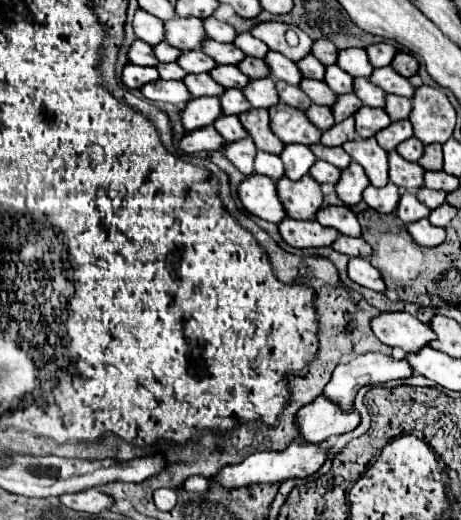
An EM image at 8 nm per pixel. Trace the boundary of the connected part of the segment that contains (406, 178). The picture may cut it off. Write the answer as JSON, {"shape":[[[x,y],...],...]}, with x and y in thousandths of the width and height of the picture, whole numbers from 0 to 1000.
{"shape":[[[861,290],[844,294],[844,344],[874,367],[900,371],[918,360],[918,325],[905,313],[879,310]]]}

